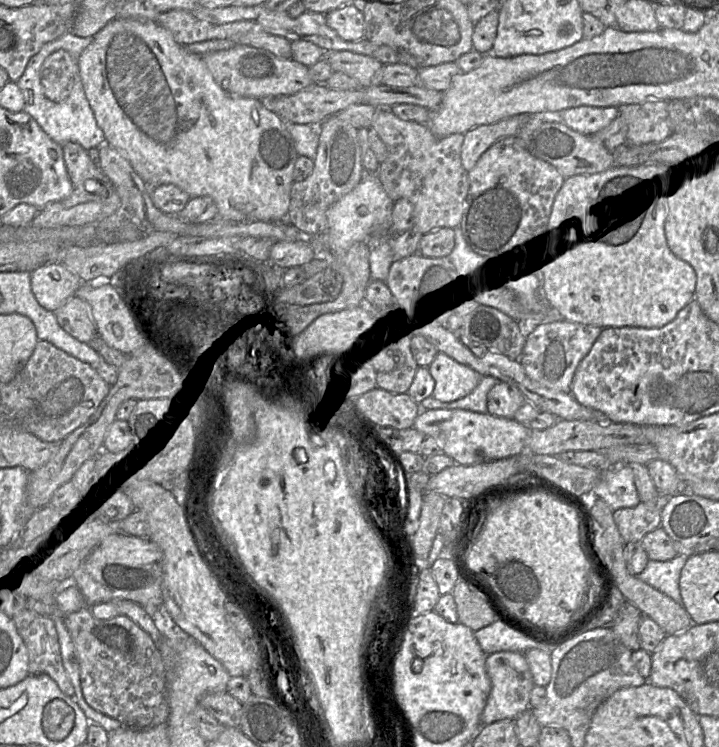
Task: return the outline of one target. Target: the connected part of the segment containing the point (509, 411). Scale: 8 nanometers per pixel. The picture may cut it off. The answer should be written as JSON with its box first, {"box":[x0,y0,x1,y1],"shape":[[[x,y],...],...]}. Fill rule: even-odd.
{"box":[487,381,526,418],"shape":[[[499,381],[487,394],[487,412],[498,417],[513,418],[526,401],[518,387]]]}

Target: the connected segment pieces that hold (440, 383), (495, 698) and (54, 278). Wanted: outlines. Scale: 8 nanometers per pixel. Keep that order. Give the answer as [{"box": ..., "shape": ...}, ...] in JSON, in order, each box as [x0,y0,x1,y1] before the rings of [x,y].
[{"box":[428,352,482,402],"shape":[[[438,352],[428,366],[435,381],[432,395],[441,402],[459,400],[473,391],[482,375],[443,352]]]},{"box":[480,651,535,730],"shape":[[[500,651],[487,654],[485,667],[491,680],[491,691],[480,715],[480,730],[498,720],[515,720],[522,712],[530,708],[530,693],[535,686],[529,665],[523,653]]]},{"box":[31,262,83,311],"shape":[[[59,262],[43,264],[31,272],[31,290],[46,310],[56,311],[75,295],[83,281]]]}]

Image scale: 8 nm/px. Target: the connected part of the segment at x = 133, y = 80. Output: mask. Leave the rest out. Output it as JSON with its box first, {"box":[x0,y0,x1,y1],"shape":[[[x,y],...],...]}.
{"box":[77,17,298,222],"shape":[[[116,17],[93,36],[91,43],[81,53],[77,64],[86,98],[99,128],[105,135],[106,143],[127,159],[151,188],[162,184],[174,184],[190,197],[209,196],[217,205],[217,216],[220,219],[242,222],[285,222],[290,204],[290,191],[294,183],[293,170],[298,158],[286,124],[260,100],[238,96],[222,89],[214,80],[203,56],[188,52],[184,46],[175,41],[169,30],[152,21]]]}

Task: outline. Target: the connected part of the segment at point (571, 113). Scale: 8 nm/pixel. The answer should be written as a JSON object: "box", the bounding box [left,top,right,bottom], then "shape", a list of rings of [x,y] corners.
{"box":[556,106,619,135],"shape":[[[579,106],[565,109],[556,116],[568,128],[582,135],[595,135],[619,114],[617,107]]]}

